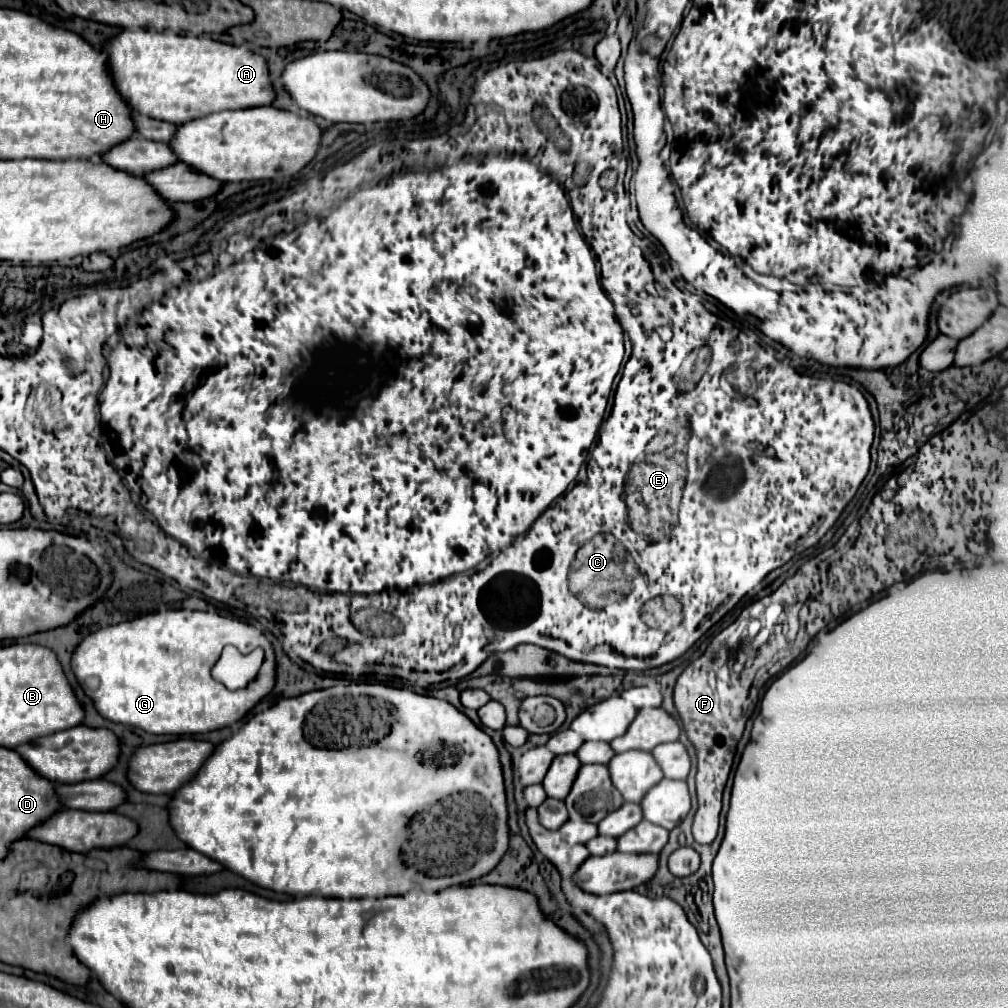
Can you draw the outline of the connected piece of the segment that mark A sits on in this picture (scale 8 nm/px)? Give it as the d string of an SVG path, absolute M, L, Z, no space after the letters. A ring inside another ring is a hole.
M143 29L123 31L107 43L105 55L115 83L131 109L175 125L215 111L271 105L277 97L269 79L269 63L261 55L209 37Z

